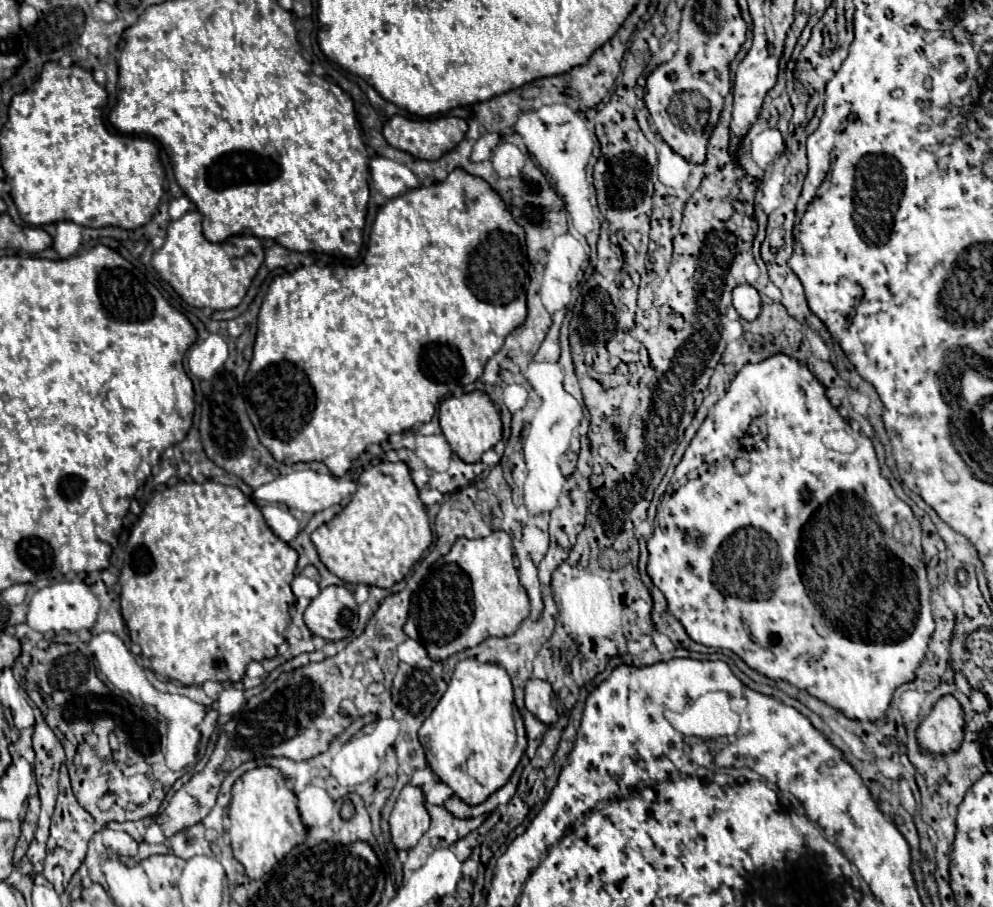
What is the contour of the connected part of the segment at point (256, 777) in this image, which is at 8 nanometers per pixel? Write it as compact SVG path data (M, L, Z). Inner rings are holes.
M272 766L248 770L236 780L232 788L232 802L228 806L228 818L232 854L252 880L260 880L294 846L306 840L306 828L296 808L296 796L286 788L286 778Z

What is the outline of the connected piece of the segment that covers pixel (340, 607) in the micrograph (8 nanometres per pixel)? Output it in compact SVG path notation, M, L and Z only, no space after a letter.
M344 586L322 588L308 604L304 624L314 636L324 640L344 640L358 628L358 604Z

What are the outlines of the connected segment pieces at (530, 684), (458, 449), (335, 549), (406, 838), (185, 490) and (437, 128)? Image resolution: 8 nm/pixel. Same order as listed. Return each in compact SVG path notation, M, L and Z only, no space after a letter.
M530 678L526 682L526 708L532 714L536 714L536 718L540 718L540 722L550 726L558 720L556 704L558 704L558 696L552 690L548 680Z
M480 390L462 394L462 396L450 396L450 398L442 400L440 402L440 426L442 426L442 432L448 440L448 444L454 450L454 454L464 462L478 462L480 456L486 450L494 448L502 438L500 414L494 408L488 394L484 394Z
M380 462L364 470L352 500L330 522L310 534L324 566L348 584L392 588L432 544L424 504L404 462Z
M404 786L388 822L396 850L410 850L416 846L430 826L422 790L416 786Z
M206 480L204 484L196 482L178 482L176 486L168 486L162 492L154 492L152 500L144 506L142 516L138 524L134 526L126 548L124 548L124 564L118 576L118 582L122 586L120 600L122 600L122 618L130 630L130 640L142 648L142 656L150 660L150 668L166 676L170 680L176 680L180 684L204 684L206 680L214 682L240 682L246 674L246 666L256 660L262 662L266 658L276 656L276 648L284 642L284 632L290 622L290 604L294 602L294 594L290 590L290 582L294 578L298 554L292 550L286 542L282 542L264 522L260 508L254 504L254 500L246 498L240 488L236 486L224 486L216 484L212 480Z
M394 116L384 124L384 138L390 146L404 150L420 160L438 160L446 152L450 152L458 142L464 140L468 124L462 118L440 116L434 120L408 120L404 116Z

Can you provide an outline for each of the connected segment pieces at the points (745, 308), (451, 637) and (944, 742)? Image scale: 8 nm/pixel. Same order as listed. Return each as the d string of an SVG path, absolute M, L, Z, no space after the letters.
M748 284L738 286L732 292L732 296L734 296L734 308L740 314L740 318L744 318L748 322L758 318L758 314L760 314L760 294L752 286L748 286Z
M492 532L478 540L458 538L452 550L430 566L414 592L404 626L406 636L418 640L428 656L440 662L456 652L478 646L490 636L512 636L530 612L526 590L518 580L512 560L512 538L506 532Z
M950 694L942 696L934 704L932 712L916 728L916 738L924 752L936 756L950 754L960 748L964 740L964 718L960 702Z

